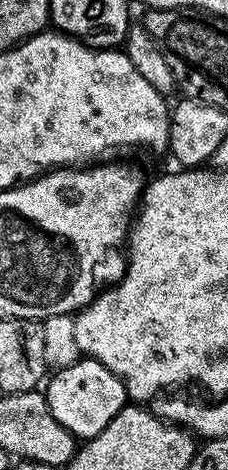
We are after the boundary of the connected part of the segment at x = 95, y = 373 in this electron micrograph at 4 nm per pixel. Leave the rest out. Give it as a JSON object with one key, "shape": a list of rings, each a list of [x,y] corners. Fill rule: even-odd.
{"shape":[[[80,358],[54,373],[46,382],[44,397],[53,417],[77,439],[84,441],[100,434],[128,402],[124,384],[117,375],[91,358]]]}

